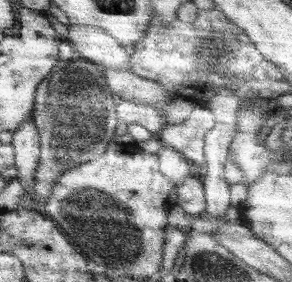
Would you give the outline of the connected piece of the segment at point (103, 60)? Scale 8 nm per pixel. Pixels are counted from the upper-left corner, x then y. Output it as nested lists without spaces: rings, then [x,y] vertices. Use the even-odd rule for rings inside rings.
[[[69,25],[67,41],[75,49],[75,55],[85,61],[91,61],[103,69],[129,71],[131,57],[109,31],[91,25]]]

